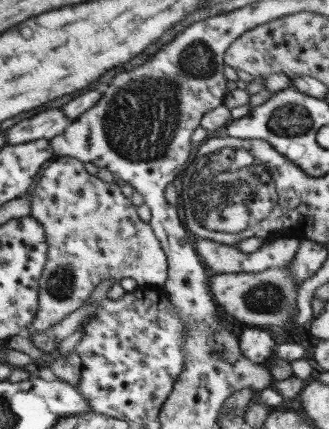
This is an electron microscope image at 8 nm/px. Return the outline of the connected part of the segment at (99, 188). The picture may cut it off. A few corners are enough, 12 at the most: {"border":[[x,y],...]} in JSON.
{"border":[[52,158],[26,195],[44,230],[45,331],[104,279],[162,286],[166,256],[112,181]]}

